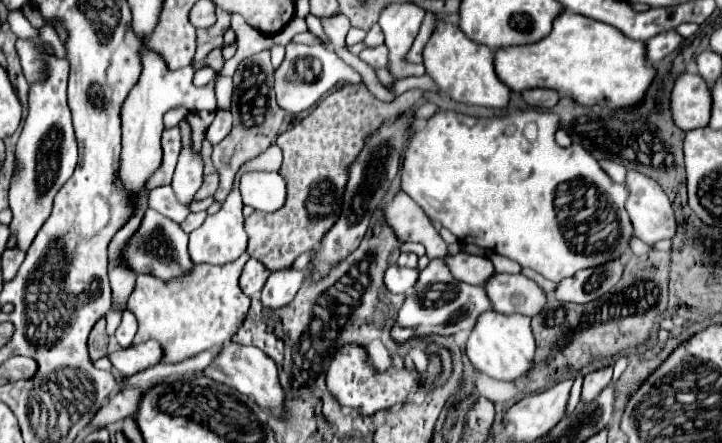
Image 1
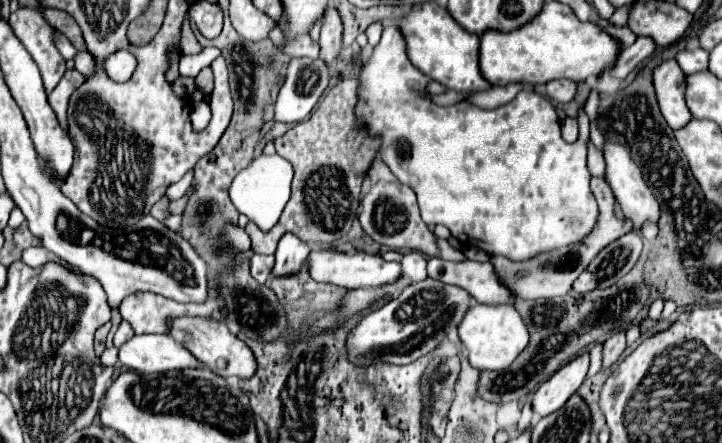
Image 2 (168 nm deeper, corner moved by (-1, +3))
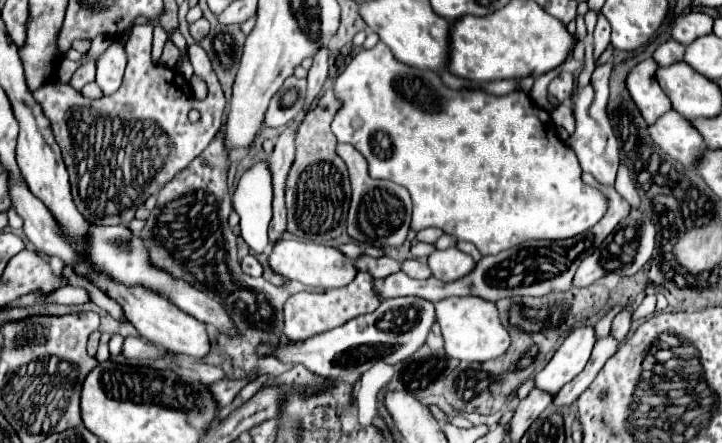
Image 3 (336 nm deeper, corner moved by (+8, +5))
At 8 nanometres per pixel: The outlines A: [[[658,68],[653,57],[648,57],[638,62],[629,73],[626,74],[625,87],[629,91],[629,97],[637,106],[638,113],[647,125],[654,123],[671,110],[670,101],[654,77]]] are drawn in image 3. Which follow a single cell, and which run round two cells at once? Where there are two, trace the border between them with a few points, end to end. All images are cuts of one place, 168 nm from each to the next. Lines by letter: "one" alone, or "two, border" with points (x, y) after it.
A: one

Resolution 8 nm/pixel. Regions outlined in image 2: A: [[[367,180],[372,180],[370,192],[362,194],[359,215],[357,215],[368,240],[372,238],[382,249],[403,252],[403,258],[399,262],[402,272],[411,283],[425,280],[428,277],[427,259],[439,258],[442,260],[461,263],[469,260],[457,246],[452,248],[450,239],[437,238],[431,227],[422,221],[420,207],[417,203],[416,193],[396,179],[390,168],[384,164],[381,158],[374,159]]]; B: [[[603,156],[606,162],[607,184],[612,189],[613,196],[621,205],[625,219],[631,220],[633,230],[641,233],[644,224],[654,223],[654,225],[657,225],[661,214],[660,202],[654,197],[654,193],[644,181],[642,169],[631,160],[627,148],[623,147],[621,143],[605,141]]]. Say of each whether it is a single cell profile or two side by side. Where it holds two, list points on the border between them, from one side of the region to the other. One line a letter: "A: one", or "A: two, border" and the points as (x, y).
A: two, border (403, 252), (416, 249), (427, 258)
B: one

